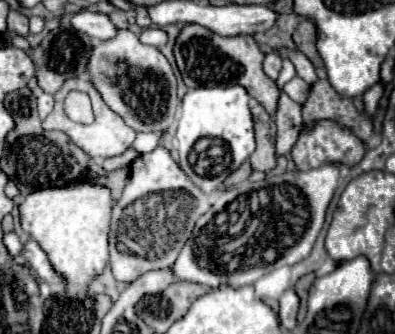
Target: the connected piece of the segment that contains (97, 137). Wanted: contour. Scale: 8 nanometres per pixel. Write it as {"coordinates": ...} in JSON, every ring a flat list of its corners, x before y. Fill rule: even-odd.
{"coordinates":[[68,79,64,83,64,87,56,93,56,105,52,109,52,113,44,119,44,129,60,129,64,131,80,149,84,149,84,153,88,153,90,157,96,157,96,159,104,159,104,157,114,157,114,155,122,155,126,149,132,147,134,139,136,139,136,131,130,129,120,115,112,113,112,109,108,109,108,105,104,105,104,99,100,97,100,93,96,93,96,87,92,85,92,81,88,79],[70,91,84,91,90,95,92,99,92,109,94,109,94,121,90,125,82,125,82,123,74,123,72,119,68,119,68,115,64,113,64,97,70,93]]}

